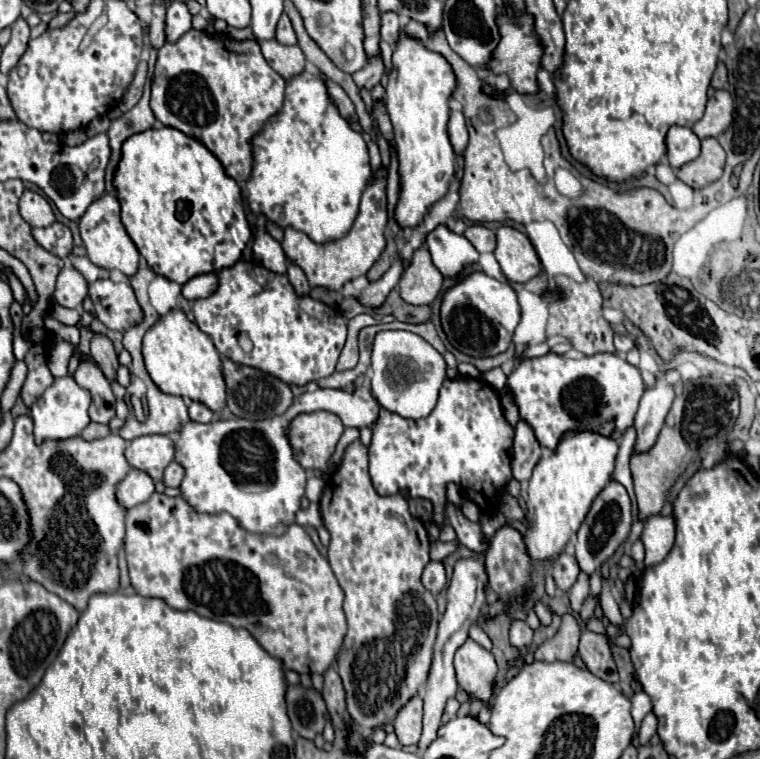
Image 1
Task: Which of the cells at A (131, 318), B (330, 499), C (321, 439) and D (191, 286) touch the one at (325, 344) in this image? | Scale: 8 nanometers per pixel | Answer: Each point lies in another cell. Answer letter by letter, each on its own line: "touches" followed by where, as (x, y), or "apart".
A: apart
B: apart
C: apart
D: touches (209, 292)

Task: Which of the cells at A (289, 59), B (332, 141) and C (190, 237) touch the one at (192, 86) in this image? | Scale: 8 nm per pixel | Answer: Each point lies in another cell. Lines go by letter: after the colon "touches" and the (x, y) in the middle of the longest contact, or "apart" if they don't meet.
A: touches (269, 63)
B: touches (259, 131)
C: touches (207, 149)

